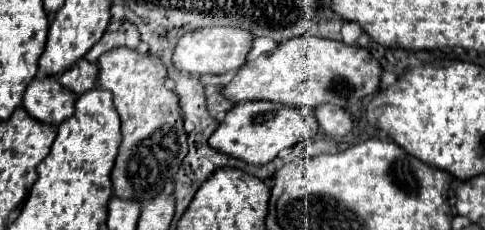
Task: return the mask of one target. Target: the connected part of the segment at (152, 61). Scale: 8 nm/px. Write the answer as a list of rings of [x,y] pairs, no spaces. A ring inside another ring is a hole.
[[[129,48],[109,50],[99,58],[97,66],[99,66],[99,76],[97,76],[99,88],[109,90],[113,94],[113,102],[115,102],[115,108],[121,118],[123,140],[119,146],[115,166],[111,170],[113,194],[117,194],[117,198],[123,198],[123,200],[137,200],[137,202],[145,204],[145,202],[153,200],[157,194],[161,194],[165,184],[175,178],[177,168],[187,154],[187,134],[183,130],[179,98],[175,92],[165,88],[165,78],[167,78],[165,66],[157,58],[151,58],[147,54],[141,56],[137,50],[129,50]]]

